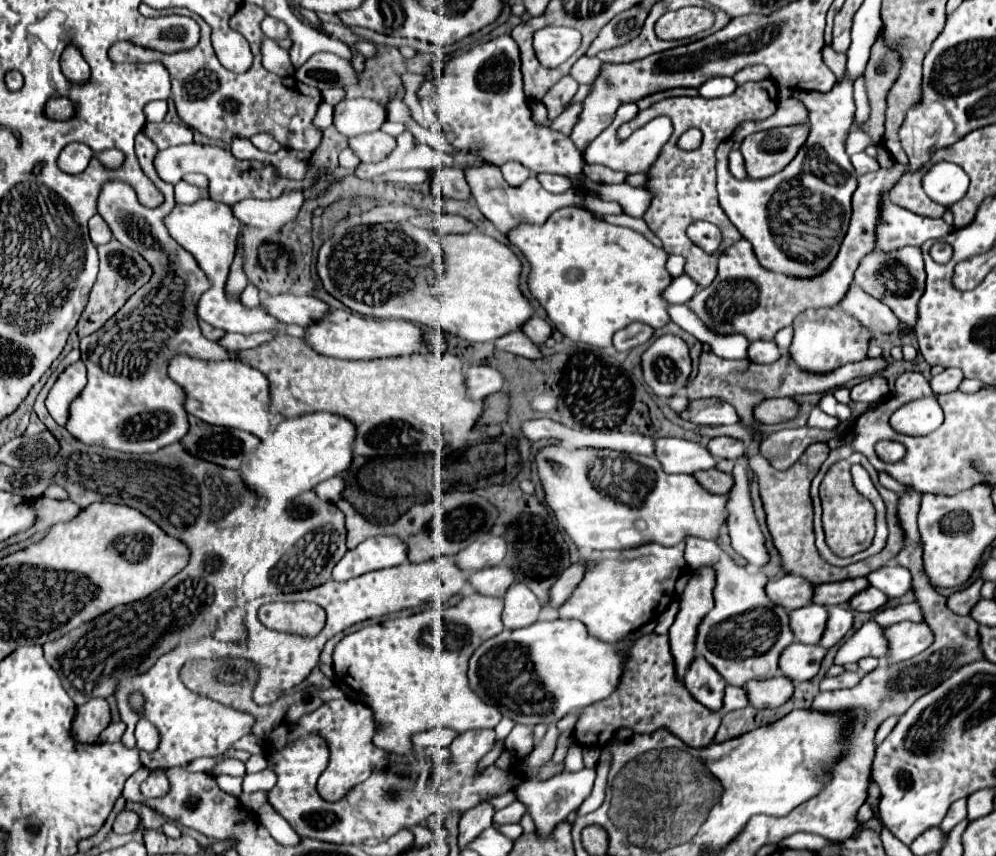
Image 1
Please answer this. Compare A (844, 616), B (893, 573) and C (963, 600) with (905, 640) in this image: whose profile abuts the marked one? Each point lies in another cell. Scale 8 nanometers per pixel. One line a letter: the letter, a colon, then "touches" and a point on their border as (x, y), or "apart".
A: apart
B: apart
C: apart

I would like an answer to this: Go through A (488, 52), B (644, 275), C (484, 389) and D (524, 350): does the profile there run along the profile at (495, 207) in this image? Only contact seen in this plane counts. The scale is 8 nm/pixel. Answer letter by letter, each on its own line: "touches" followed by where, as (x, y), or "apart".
A: touches (598, 197)
B: touches (555, 211)
C: apart
D: apart

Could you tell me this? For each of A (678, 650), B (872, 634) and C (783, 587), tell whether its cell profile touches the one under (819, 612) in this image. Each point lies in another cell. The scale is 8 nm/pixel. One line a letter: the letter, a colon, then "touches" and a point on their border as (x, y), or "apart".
A: apart
B: apart
C: touches (799, 607)

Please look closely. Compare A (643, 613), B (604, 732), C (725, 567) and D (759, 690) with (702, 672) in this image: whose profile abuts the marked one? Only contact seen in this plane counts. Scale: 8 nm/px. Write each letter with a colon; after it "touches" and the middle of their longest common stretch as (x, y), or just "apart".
A: apart
B: touches (697, 699)
C: touches (712, 666)
D: apart

